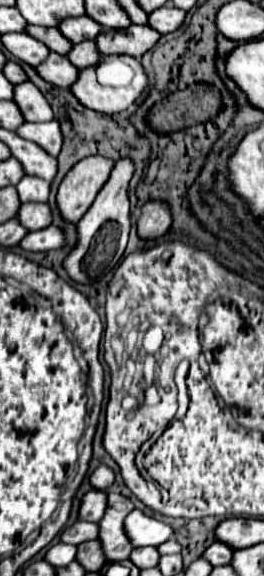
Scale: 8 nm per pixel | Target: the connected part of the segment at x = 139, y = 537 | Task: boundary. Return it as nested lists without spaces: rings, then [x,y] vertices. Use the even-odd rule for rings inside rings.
[[[133,509],[125,517],[123,531],[133,547],[147,547],[147,545],[157,547],[173,535],[169,525],[145,515],[141,509]]]

